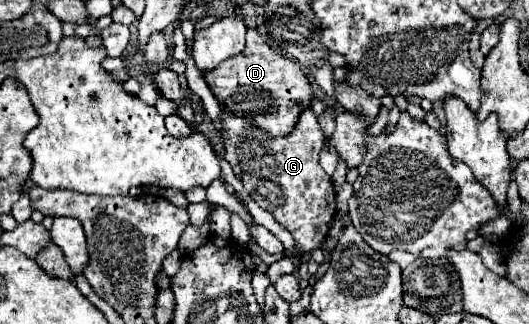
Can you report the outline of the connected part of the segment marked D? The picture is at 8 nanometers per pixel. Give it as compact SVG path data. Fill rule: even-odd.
M248 29L246 49L240 55L222 61L222 65L212 71L206 71L204 79L220 105L238 117L250 119L254 127L264 129L270 137L290 135L300 113L310 107L314 97L312 85L300 63L276 53L256 29Z

